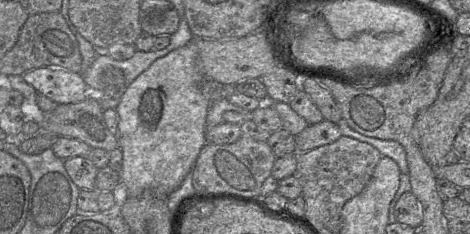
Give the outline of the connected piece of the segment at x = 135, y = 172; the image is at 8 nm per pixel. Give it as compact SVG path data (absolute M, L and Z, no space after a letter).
M194 41L189 44L179 47L166 56L155 60L150 67L142 72L130 85L128 85L126 91L121 97L121 100L116 107L118 114L118 147L122 150L122 170L120 172L120 179L122 187L128 197L139 197L146 191L159 192L160 194L168 196L171 192L176 190L185 177L192 172L196 160L202 147L206 142L206 131L207 131L207 113L211 102L202 94L199 90L200 71L198 63L197 47Z

